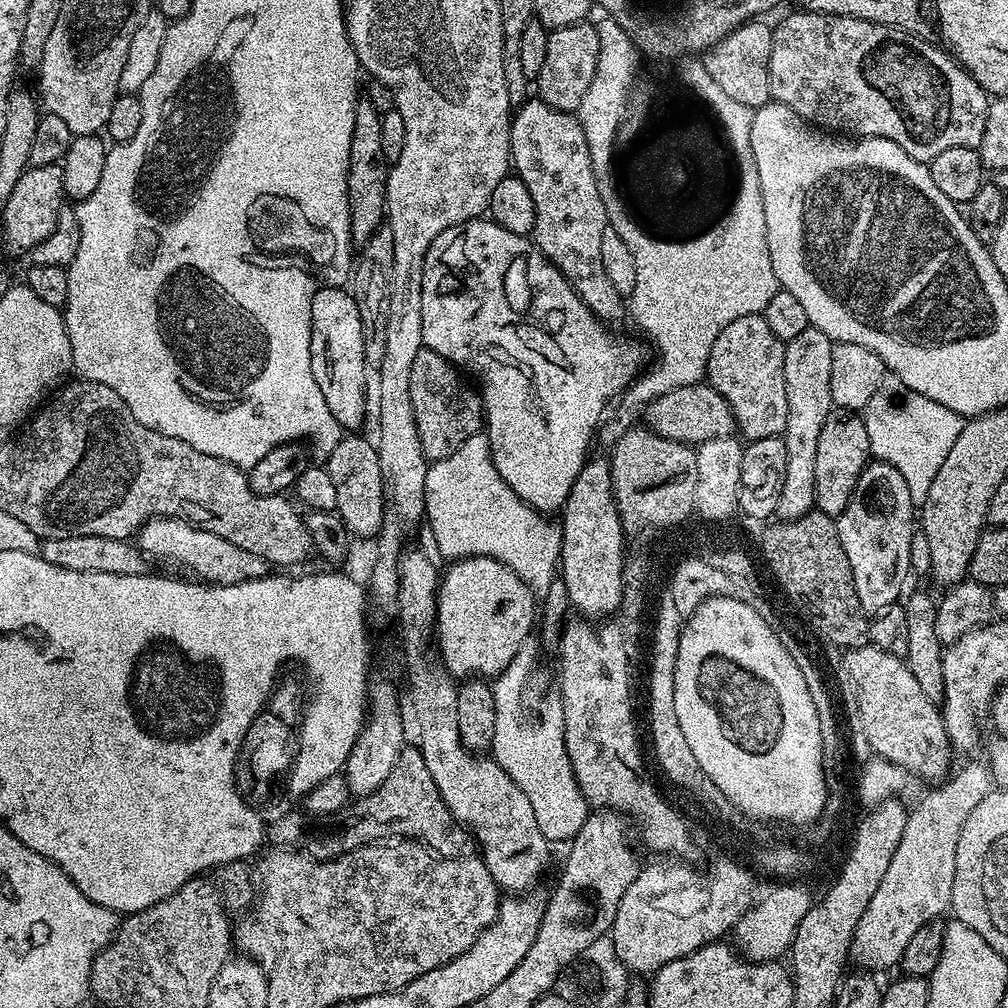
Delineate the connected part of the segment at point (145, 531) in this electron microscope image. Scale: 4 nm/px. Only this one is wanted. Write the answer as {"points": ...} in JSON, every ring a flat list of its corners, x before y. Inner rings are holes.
{"points":[[157,516,155,520,147,520,136,533,134,544,145,557,153,556,156,560,181,564,197,572,200,575,197,577,209,584,237,584,257,580,270,572,270,566,258,558,258,554,250,554,250,550,242,550,242,546,234,546,234,542,226,542,226,538,218,538,218,534,210,530,202,530,172,516]]}

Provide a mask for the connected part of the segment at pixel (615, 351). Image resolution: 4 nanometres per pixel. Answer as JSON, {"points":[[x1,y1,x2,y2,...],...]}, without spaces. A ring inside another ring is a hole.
{"points":[[491,218,467,220,457,228,442,230,442,234,434,238,430,250,426,250,422,266,424,347,434,350,434,354,442,354,442,358,451,360,457,369,465,373,473,372,480,379,479,387,482,389,484,402,484,423,494,466,498,474,502,474,506,486,510,486,510,490,514,490,514,494,518,494,522,502,526,502,541,514,559,513,563,509,585,460,589,459,588,443,592,440,592,431,600,424,600,415,604,412,604,400,610,399,611,396,619,397,645,367,643,348,645,345,639,339,636,341,627,340,624,336,611,336,603,327,607,328,600,317,589,310,586,302,578,298,578,294,572,289,567,278,544,257,529,237,510,234,510,230,502,230,502,226,495,224]]}

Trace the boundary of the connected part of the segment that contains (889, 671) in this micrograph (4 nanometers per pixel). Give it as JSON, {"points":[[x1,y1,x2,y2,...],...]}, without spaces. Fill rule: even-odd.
{"points":[[869,642,866,646,845,654,844,666,849,675,846,684,855,700,854,712,860,715,860,728,864,731,864,740,876,751,873,753,879,759,888,760,904,769,909,777,921,776,924,780,936,780,932,782,943,781,953,767,954,755,954,749,948,742,948,731,944,728,944,717,937,701,926,698,922,686,918,686,918,678,910,674,903,659,881,648,875,648]]}

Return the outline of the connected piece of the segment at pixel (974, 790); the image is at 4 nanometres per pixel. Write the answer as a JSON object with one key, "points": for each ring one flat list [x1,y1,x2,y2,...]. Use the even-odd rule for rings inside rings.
{"points":[[972,760,958,768,950,778,933,787,936,788,933,792,926,793,917,802,916,809,913,807,909,811,906,830,902,830,902,842,898,842,898,850,894,850,894,858,890,858,890,867,886,869,874,898,870,898,870,906,866,906,866,914,862,914,852,938,850,956,860,963,857,965,861,969,895,969,906,950,906,942,910,942,924,924,949,911,958,834,962,834,970,810,974,810,974,806,978,806,978,802,982,802,994,788,987,763]]}

